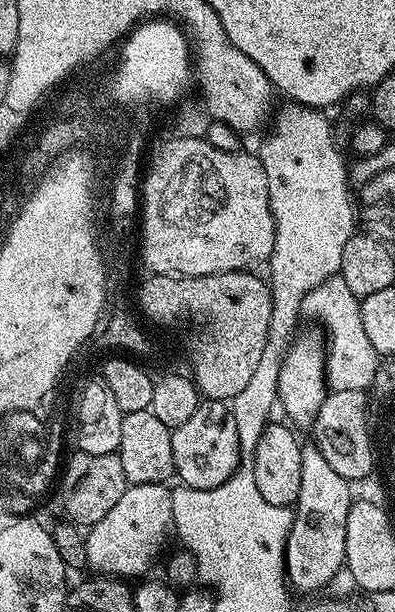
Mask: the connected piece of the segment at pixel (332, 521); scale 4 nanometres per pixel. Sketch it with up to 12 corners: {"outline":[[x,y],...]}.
{"outline":[[301,453],[285,570],[319,591],[344,570],[352,484]]}

